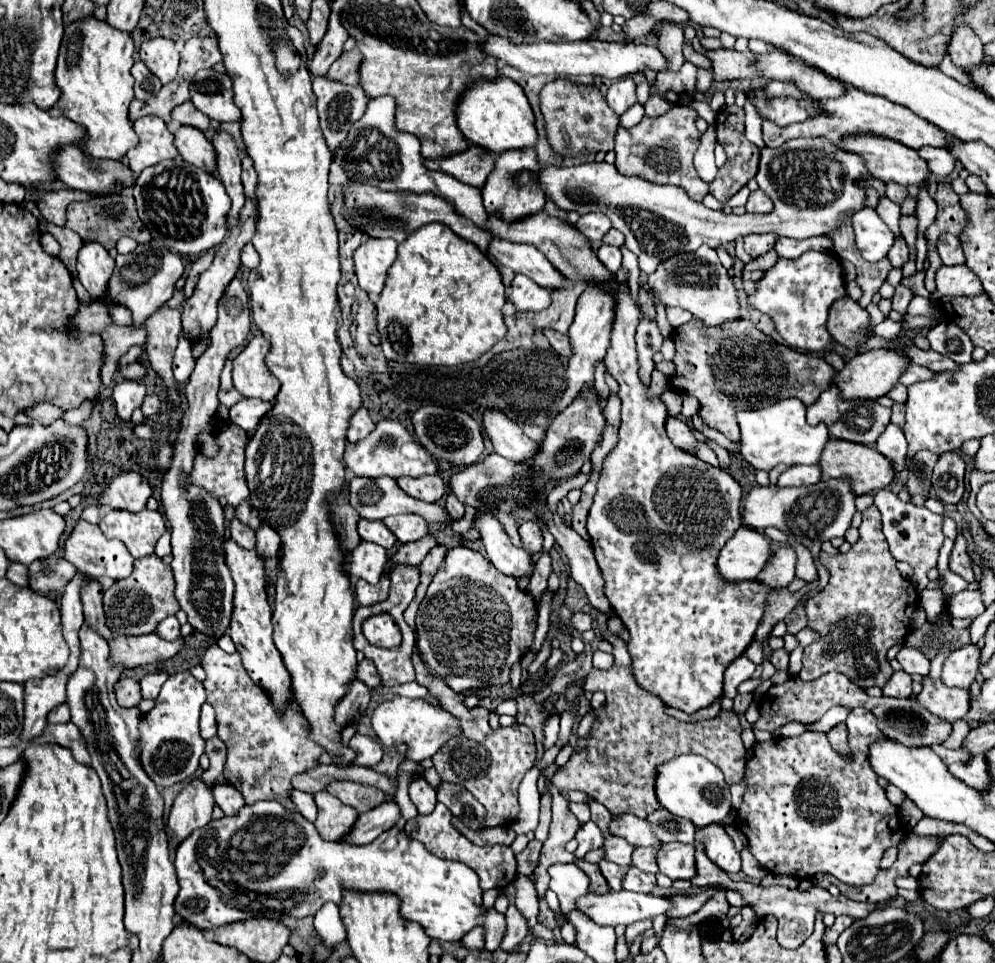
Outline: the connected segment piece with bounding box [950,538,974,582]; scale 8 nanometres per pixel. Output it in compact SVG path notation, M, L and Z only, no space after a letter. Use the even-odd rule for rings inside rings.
M962 538L956 540L956 546L952 550L950 556L950 570L956 574L962 574L962 578L966 578L968 582L974 582L974 572L970 568L970 558L966 554L966 544Z

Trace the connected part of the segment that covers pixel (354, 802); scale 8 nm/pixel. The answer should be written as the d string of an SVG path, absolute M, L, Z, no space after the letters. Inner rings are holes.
M332 782L328 786L328 792L342 800L344 804L356 808L358 812L368 812L376 806L380 806L386 800L386 794L382 790L376 790L374 786L364 784L352 784L352 782Z

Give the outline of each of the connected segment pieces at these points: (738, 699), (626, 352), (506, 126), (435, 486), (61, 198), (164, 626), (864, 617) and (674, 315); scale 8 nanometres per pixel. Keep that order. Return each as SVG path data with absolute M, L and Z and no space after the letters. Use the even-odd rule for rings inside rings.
M753 693L738 694L733 699L733 710L737 714L743 714L753 702Z
M626 286L618 288L616 306L612 344L604 362L620 384L622 426L620 440L604 460L600 472L598 492L588 516L588 534L604 578L604 596L630 632L628 650L632 654L636 682L640 682L644 690L660 696L668 706L690 714L722 696L722 674L754 640L772 588L758 580L728 582L720 576L720 570L716 570L720 550L742 526L742 486L730 472L672 446L664 432L668 410L658 396L648 396L650 386L644 384L638 374L640 366L634 336L640 324L640 310L628 296Z
M498 76L494 80L480 80L476 82L476 86L470 86L464 92L464 98L460 102L462 104L456 112L458 126L472 144L480 144L492 154L536 148L538 132L534 126L534 112L528 104L524 90L510 78Z
M426 474L418 478L400 476L398 486L412 498L424 500L424 502L438 502L446 494L446 484L438 474Z
M58 190L58 192L46 192L38 202L38 210L42 212L42 216L52 222L58 224L60 228L66 226L66 208L70 202L74 202L76 198L91 198L96 194L88 194L88 192L80 192L80 190Z
M176 616L164 618L164 622L160 622L160 626L156 628L156 634L160 634L162 638L168 638L168 640L180 638L180 622L178 622L178 618Z
M876 506L864 510L860 538L846 554L828 556L822 552L820 560L830 570L830 582L818 596L808 600L806 616L808 626L820 632L822 638L804 650L804 668L798 676L802 680L816 680L830 670L840 670L860 688L882 688L894 674L886 652L910 632L910 618L918 606L918 592L896 568L896 558L890 554L888 542L884 542Z
M666 308L666 316L668 316L668 322L672 324L672 328L688 324L692 320L692 314L688 314L688 310L684 310L684 308Z

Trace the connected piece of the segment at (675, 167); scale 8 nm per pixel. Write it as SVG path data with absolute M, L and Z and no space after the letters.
M674 106L664 116L648 118L644 116L640 124L624 130L618 128L616 132L616 168L628 176L640 176L644 180L656 184L674 184L688 192L688 196L700 202L708 194L708 182L704 182L692 158L700 146L700 132L694 126L696 112L686 106Z

